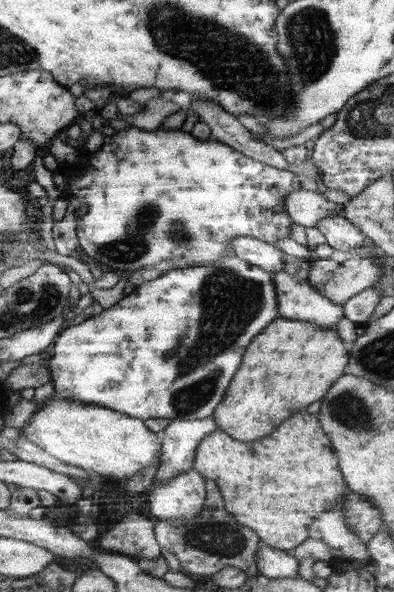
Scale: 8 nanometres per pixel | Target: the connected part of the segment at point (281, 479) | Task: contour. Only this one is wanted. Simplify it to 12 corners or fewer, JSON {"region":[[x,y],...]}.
{"region":[[296,413],[254,443],[218,428],[195,469],[289,552],[347,491],[332,439]]}

